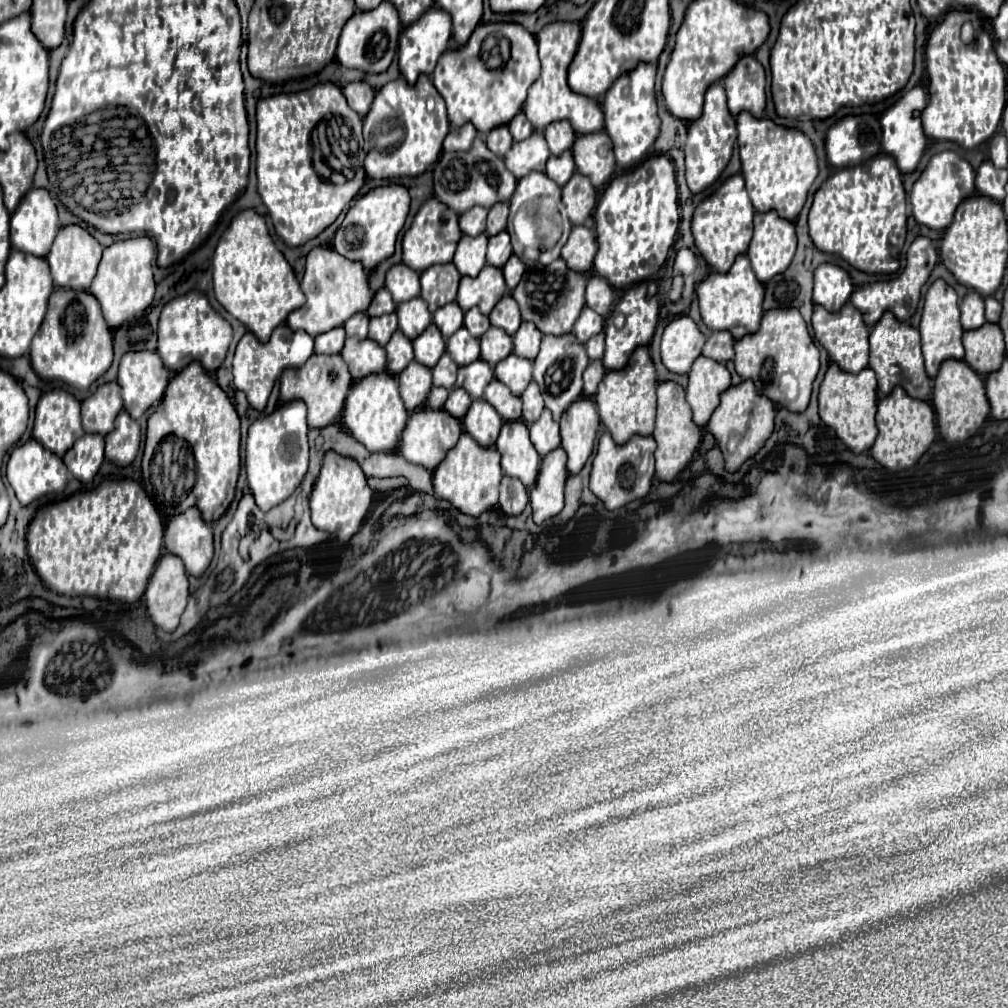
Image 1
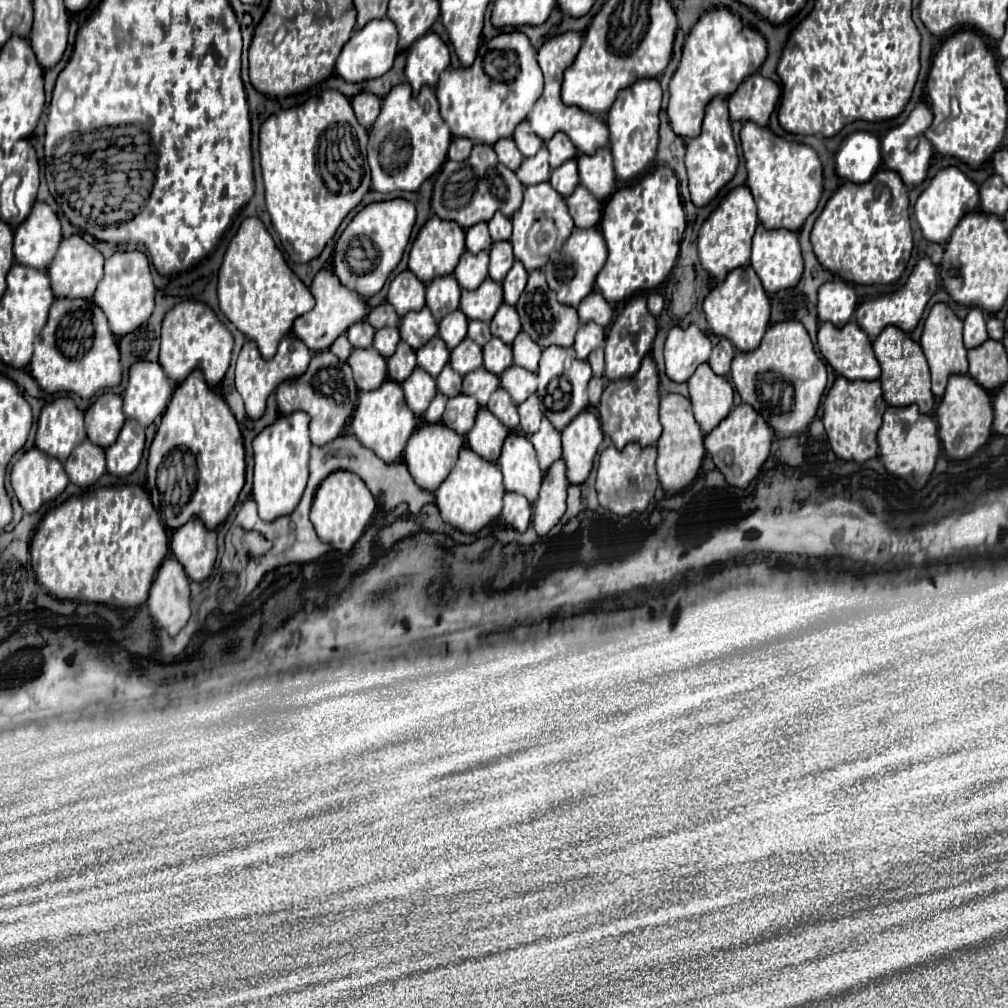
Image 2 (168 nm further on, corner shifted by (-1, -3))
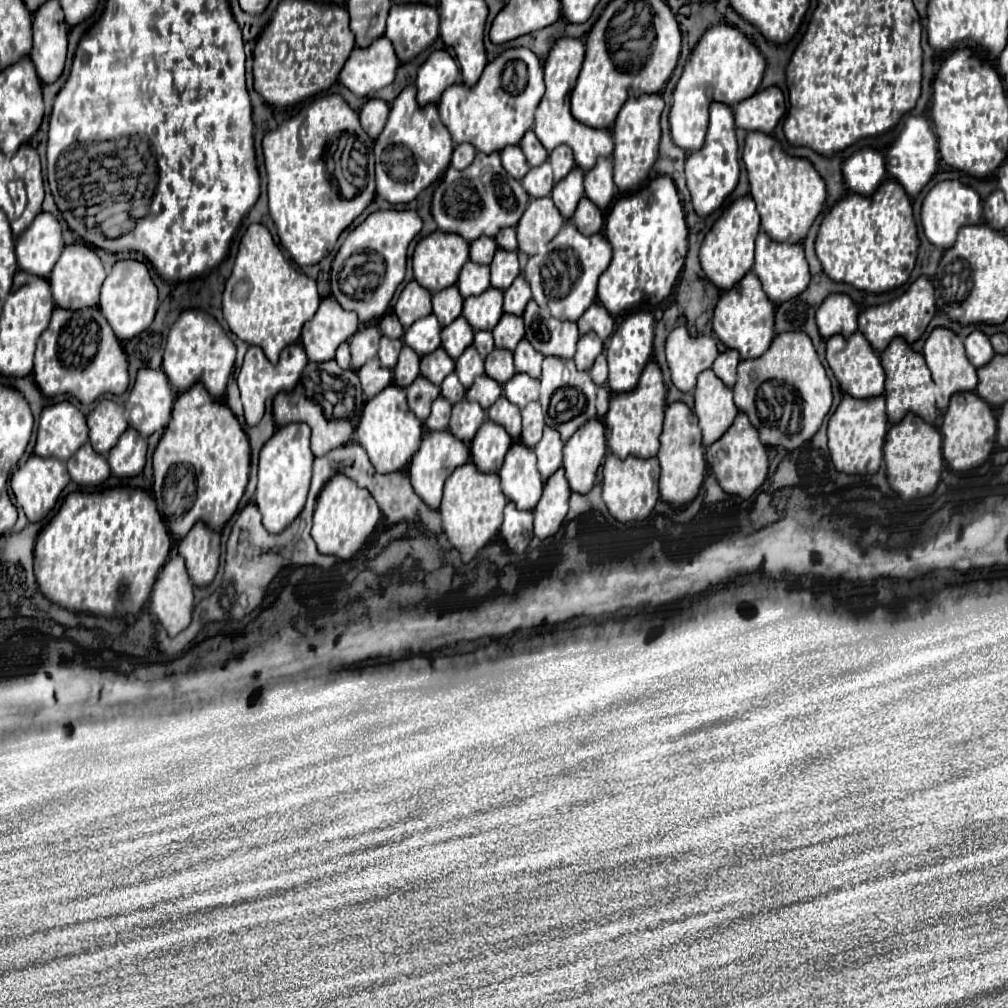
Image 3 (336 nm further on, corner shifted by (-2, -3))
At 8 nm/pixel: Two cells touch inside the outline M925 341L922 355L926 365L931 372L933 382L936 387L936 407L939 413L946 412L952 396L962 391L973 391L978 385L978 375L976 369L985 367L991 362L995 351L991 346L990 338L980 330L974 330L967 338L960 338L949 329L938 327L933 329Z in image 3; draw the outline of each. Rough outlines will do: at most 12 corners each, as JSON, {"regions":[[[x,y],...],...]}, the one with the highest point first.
{"regions":[[[933,329],[922,355],[936,387],[936,407],[978,385],[964,340]],[[974,330],[963,340],[967,360],[979,369],[995,351],[990,338]]]}

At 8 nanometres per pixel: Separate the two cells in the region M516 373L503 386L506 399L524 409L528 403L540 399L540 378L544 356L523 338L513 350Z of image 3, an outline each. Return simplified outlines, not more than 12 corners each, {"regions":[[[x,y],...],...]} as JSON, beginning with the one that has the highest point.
{"regions":[[[523,338],[513,350],[516,372],[540,379],[544,356]],[[516,372],[502,394],[519,409],[540,399],[540,379]]]}

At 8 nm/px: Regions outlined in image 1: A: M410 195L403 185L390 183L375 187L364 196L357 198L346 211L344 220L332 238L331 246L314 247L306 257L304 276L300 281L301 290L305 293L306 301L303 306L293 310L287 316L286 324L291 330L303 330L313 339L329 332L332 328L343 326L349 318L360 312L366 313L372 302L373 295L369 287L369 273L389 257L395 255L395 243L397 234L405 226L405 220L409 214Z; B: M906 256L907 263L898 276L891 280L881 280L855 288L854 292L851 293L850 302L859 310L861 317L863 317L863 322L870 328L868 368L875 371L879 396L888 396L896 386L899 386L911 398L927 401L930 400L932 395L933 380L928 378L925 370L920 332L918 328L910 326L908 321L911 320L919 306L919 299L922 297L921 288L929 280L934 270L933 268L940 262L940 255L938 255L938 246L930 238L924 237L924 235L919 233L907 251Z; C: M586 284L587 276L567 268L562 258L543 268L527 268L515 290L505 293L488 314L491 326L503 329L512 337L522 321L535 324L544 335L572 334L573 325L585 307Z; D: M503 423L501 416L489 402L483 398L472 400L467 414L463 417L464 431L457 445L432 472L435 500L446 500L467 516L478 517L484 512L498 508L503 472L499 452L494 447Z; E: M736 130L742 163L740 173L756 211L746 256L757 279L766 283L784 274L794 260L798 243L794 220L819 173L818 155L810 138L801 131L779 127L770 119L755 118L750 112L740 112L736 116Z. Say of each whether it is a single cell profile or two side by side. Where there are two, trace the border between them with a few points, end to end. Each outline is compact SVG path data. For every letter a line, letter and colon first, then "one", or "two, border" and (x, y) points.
A: two, border (330, 246), (348, 259), (358, 261), (368, 273)
B: two, border (907, 322), (900, 321), (890, 311), (886, 311), (871, 328)
C: two, border (510, 292), (518, 306), (522, 320)
D: two, border (464, 431), (483, 447), (493, 447)
E: two, border (756, 212), (773, 210), (778, 215), (793, 222)

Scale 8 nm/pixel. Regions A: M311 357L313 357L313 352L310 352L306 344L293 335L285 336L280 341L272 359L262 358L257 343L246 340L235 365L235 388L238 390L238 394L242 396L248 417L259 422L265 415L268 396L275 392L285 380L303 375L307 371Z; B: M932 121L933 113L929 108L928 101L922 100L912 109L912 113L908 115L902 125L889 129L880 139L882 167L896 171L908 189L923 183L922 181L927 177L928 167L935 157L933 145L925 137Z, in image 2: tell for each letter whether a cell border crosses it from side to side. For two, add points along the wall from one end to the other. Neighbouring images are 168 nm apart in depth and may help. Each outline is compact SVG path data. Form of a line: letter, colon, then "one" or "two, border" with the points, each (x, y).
A: one
B: one

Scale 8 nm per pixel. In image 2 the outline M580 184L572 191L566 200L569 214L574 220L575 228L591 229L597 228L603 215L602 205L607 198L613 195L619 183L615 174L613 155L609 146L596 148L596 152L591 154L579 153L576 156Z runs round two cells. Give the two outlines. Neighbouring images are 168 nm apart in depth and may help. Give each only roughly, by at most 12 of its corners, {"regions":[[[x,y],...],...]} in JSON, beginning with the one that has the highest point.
{"regions":[[[609,146],[575,159],[580,184],[604,204],[619,185]],[[577,185],[566,200],[575,228],[597,228],[602,202]]]}

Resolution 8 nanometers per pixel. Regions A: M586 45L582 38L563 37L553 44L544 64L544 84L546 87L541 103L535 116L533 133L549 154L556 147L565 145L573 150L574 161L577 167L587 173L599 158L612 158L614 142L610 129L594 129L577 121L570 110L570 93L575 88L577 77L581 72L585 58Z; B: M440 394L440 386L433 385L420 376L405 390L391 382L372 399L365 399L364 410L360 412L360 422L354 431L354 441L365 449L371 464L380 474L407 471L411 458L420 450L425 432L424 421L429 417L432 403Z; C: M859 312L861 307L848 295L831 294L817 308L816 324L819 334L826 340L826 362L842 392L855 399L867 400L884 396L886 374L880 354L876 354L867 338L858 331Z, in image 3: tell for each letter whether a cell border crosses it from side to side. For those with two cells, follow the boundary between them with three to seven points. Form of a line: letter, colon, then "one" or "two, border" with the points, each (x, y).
A: one
B: two, border (404, 390), (408, 408), (423, 422)
C: two, border (857, 331), (846, 338), (841, 334), (835, 334), (826, 340)

